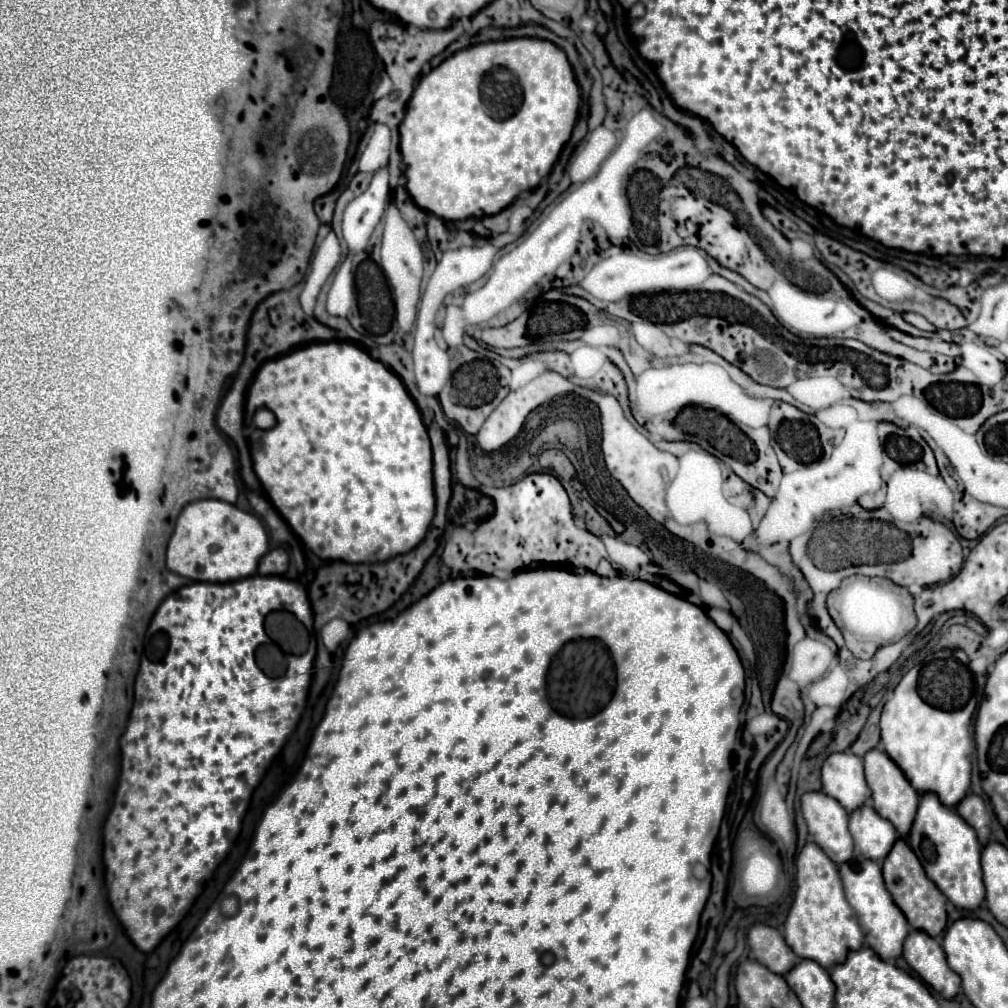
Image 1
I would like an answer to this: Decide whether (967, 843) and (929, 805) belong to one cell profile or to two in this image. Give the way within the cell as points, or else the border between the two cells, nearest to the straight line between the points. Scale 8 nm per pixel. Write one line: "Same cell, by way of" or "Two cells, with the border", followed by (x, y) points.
Same cell, by way of (962, 840)

